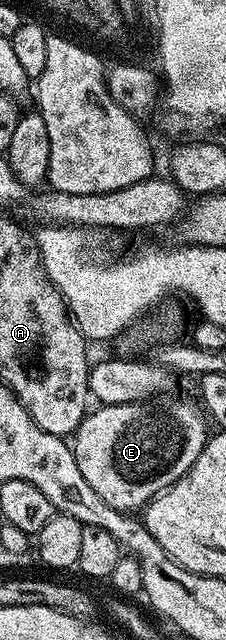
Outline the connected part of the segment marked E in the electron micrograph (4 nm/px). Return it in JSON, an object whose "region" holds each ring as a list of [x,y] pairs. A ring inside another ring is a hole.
{"region":[[[160,395],[149,401],[130,401],[120,405],[99,405],[88,412],[75,430],[73,448],[77,467],[81,467],[85,483],[89,483],[109,507],[130,514],[142,510],[158,493],[168,489],[174,481],[180,481],[207,446],[209,421],[200,406],[183,397],[171,396]]]}

